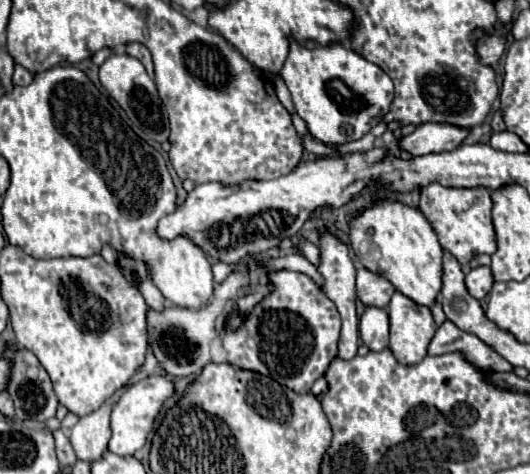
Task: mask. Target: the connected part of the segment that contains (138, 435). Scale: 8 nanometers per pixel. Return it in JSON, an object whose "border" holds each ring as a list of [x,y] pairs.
{"border":[[[151,374],[131,388],[127,388],[119,402],[113,406],[111,412],[111,430],[113,436],[109,440],[109,452],[119,454],[119,456],[131,456],[137,450],[141,450],[149,438],[149,434],[155,430],[155,420],[163,408],[163,404],[175,394],[175,382],[163,374]]]}

